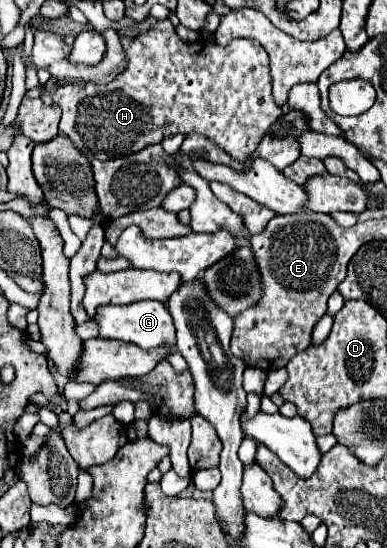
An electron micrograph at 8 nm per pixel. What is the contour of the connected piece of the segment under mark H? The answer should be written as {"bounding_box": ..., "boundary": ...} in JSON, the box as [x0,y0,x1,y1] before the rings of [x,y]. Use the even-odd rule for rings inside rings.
{"bounding_box":[52,19,282,161],"boundary":[[[164,19],[164,21],[156,21],[156,25],[152,27],[146,33],[138,35],[136,39],[124,39],[122,45],[126,47],[126,55],[128,55],[128,69],[114,81],[114,83],[108,83],[108,85],[90,85],[90,83],[66,83],[66,85],[60,85],[56,91],[54,91],[54,97],[52,101],[56,105],[60,105],[62,109],[62,119],[60,119],[60,131],[74,143],[74,147],[86,155],[88,159],[100,159],[100,161],[108,161],[108,159],[114,159],[114,157],[122,157],[122,155],[130,155],[130,153],[136,153],[140,151],[142,147],[148,147],[148,145],[154,145],[154,143],[162,143],[166,137],[172,137],[176,133],[184,133],[188,135],[190,131],[198,131],[200,135],[208,137],[210,141],[218,143],[230,157],[242,161],[246,159],[260,143],[262,135],[266,135],[268,127],[274,125],[274,121],[282,115],[282,109],[274,103],[272,99],[272,91],[270,91],[270,67],[268,67],[268,55],[264,51],[264,47],[256,41],[256,39],[234,39],[230,41],[226,47],[220,47],[216,45],[214,41],[194,41],[192,45],[182,41],[174,29],[174,25]]]}

